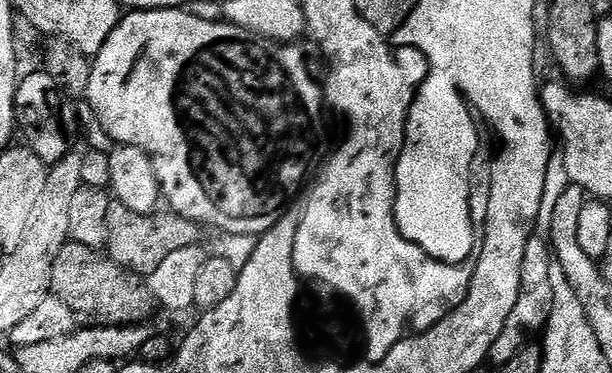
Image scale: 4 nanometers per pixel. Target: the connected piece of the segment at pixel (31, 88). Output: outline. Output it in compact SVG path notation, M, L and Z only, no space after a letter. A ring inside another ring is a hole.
M43 70L32 72L21 79L16 86L16 123L19 131L24 131L27 147L32 149L38 158L51 166L57 164L66 154L72 151L76 136L76 108L67 92L61 90Z

